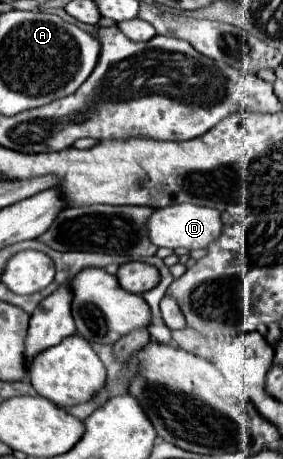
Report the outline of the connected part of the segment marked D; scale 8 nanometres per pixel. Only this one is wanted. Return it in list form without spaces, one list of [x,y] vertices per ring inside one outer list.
[[[172,205],[158,209],[150,219],[148,219],[148,231],[150,239],[158,247],[168,247],[168,249],[206,249],[210,243],[214,243],[222,235],[222,221],[220,221],[220,211],[212,207],[200,207],[200,205]]]

